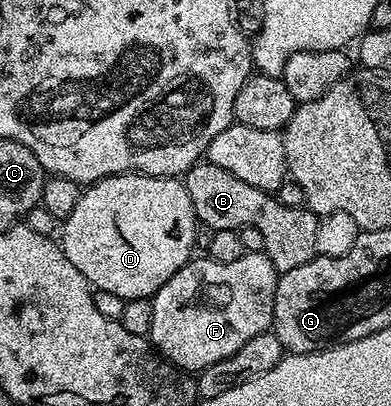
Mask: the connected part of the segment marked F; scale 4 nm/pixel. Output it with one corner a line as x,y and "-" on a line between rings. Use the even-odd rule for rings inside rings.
247,252
232,264
220,264
209,256
198,257
185,262
152,296
149,341
167,362
183,372
197,372
232,356
252,336
265,334
274,325
274,297
280,274
265,252

